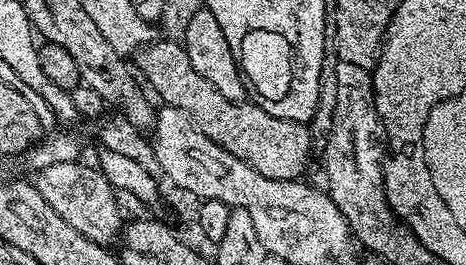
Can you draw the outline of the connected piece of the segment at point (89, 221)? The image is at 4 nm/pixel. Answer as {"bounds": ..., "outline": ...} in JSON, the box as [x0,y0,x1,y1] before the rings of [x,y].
{"bounds":[33,160,125,246],"outline":[[[82,160],[53,163],[53,167],[45,167],[34,174],[33,184],[37,191],[41,191],[41,199],[45,199],[45,203],[49,203],[73,231],[81,231],[85,239],[98,245],[114,246],[125,228],[123,213],[119,210],[120,198],[94,164],[83,164]]]}

